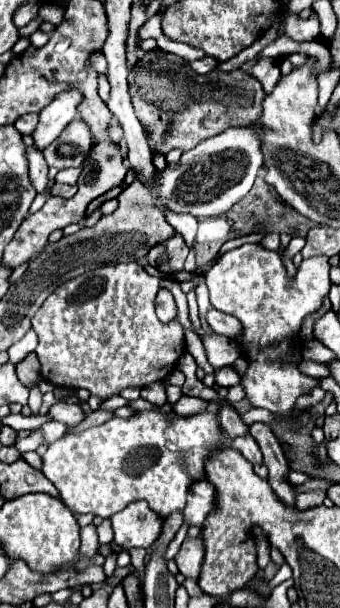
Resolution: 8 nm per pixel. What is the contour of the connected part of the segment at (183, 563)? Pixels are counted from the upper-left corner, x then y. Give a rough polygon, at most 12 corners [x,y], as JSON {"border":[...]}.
{"border":[[201,537],[185,539],[175,557],[185,577],[201,575],[205,545]]}

